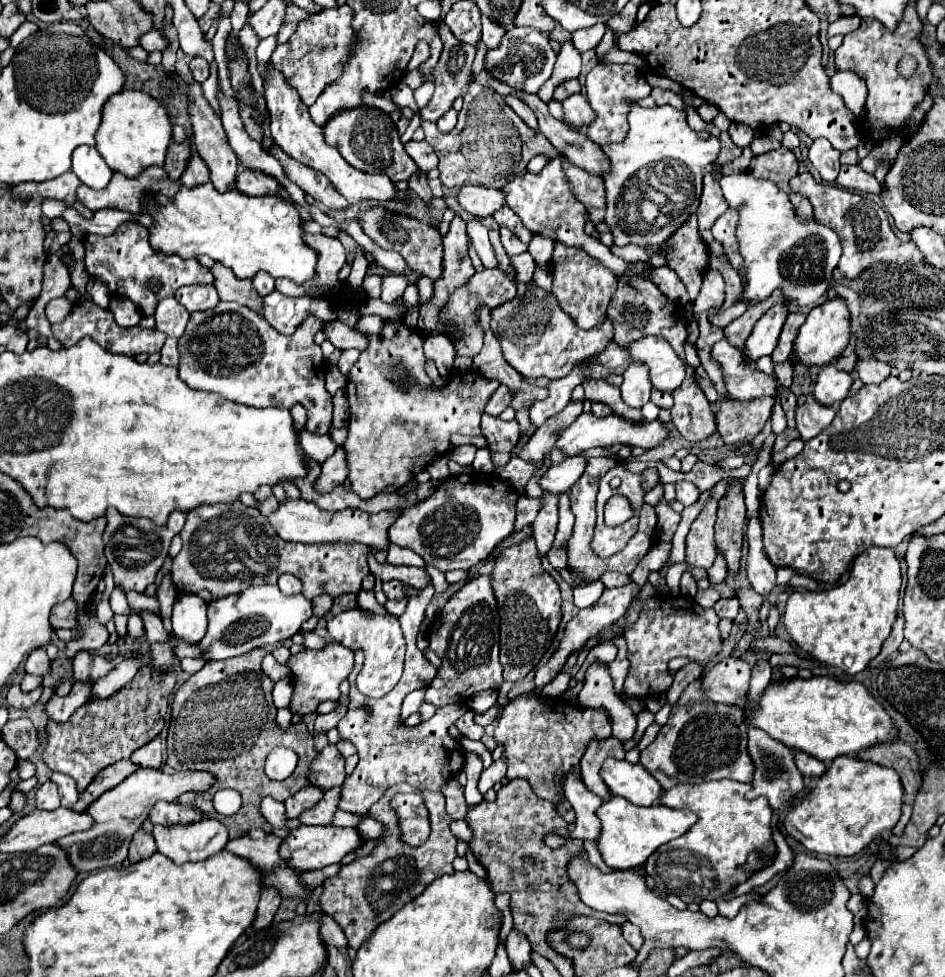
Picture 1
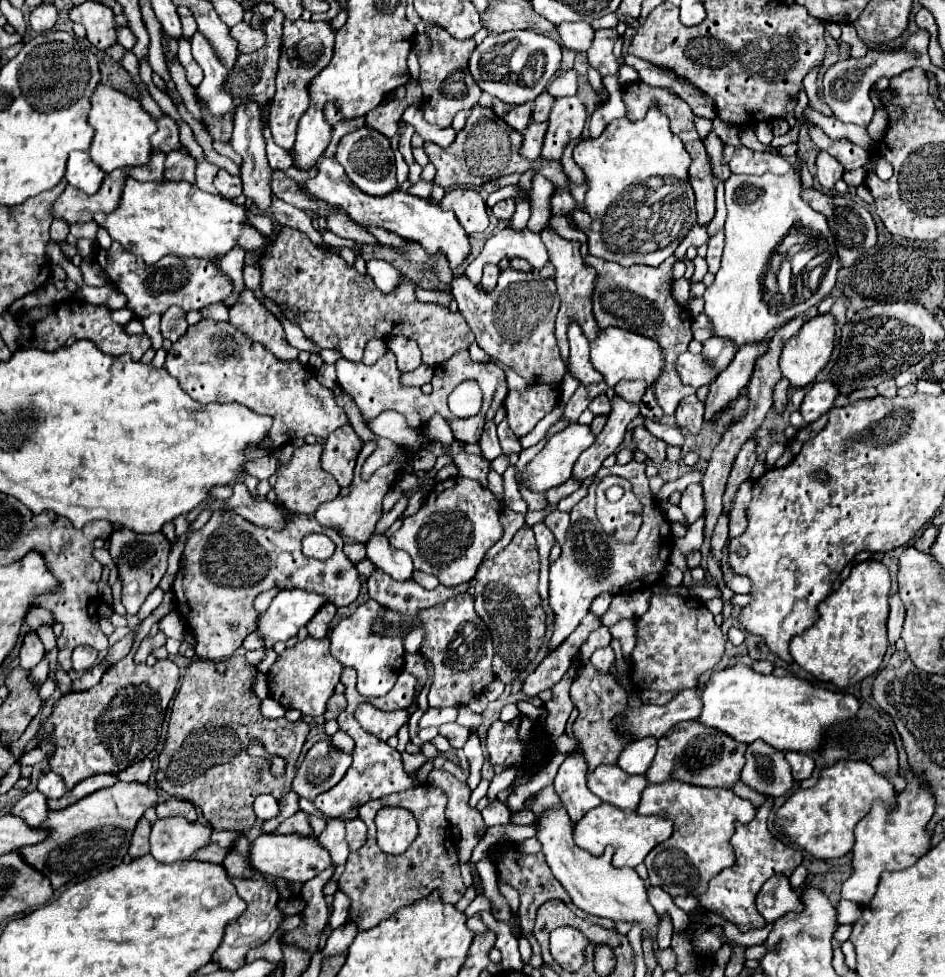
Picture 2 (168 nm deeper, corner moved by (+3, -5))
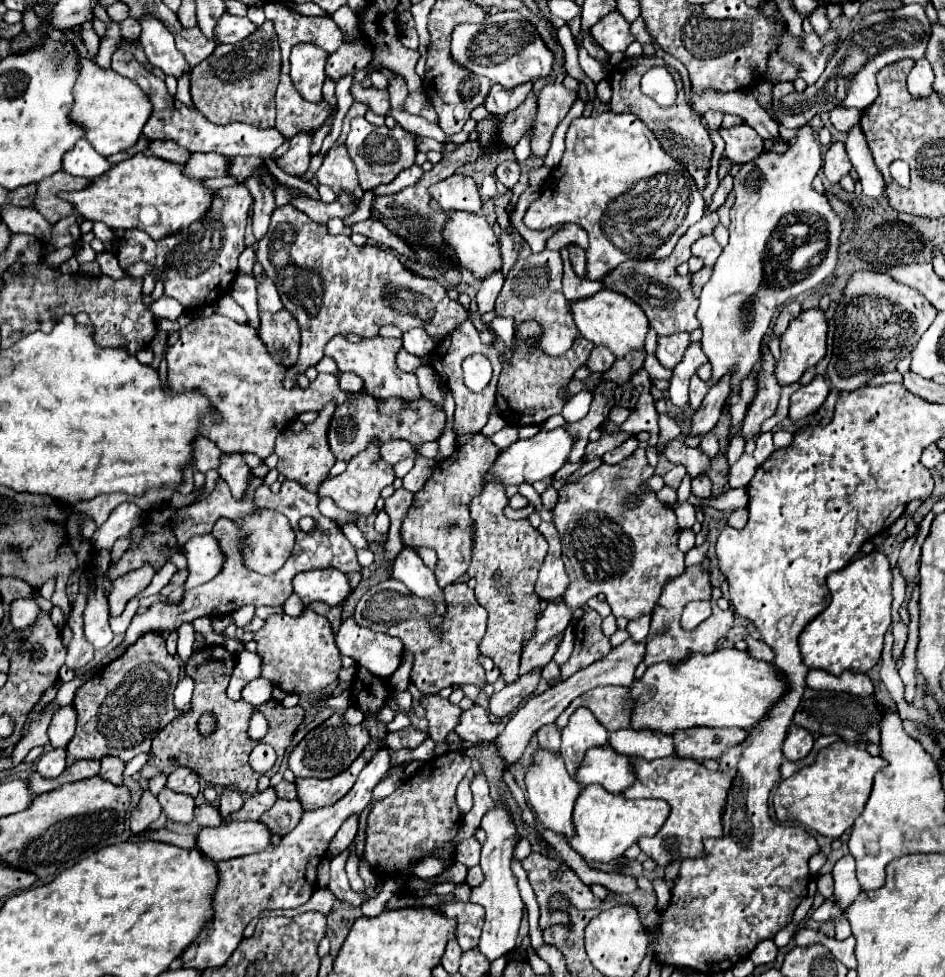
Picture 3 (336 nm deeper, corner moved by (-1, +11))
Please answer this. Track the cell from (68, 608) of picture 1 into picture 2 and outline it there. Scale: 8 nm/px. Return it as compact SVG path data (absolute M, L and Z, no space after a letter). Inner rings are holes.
M33 608L27 618L25 618L25 624L29 624L33 630L39 630L41 626L53 626L55 624L55 618L45 610L45 608Z

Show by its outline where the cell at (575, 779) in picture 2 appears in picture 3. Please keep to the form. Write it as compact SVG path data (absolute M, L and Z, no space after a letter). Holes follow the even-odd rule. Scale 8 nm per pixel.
M577 708L567 726L561 730L561 756L565 760L567 772L575 776L585 752L593 746L605 746L607 738L609 732L597 722L593 712L587 708Z

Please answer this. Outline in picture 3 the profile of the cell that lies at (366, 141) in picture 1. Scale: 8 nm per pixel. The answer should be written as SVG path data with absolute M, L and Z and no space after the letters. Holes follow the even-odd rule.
M353 118L347 138L347 152L357 166L357 174L363 190L371 190L379 184L393 182L393 178L403 168L409 168L415 162L415 154L417 154L415 134L407 132L401 124L387 128L387 126L373 126L365 118Z

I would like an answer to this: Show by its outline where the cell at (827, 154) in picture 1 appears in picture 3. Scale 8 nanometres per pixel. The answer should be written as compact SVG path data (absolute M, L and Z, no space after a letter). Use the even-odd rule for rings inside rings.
M833 142L829 146L829 150L825 152L825 158L823 158L823 172L827 176L827 180L831 184L839 184L839 180L849 174L851 170L851 160L845 152L845 144L843 142Z

